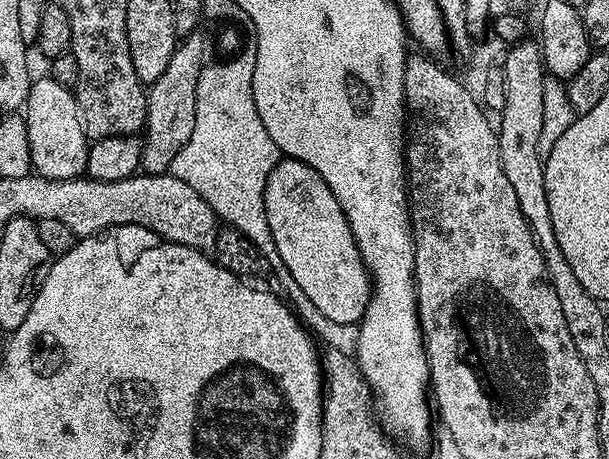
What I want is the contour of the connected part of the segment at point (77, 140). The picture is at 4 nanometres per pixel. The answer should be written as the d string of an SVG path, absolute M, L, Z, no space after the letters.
M49 75L37 76L30 87L26 106L26 120L30 135L30 155L32 168L46 179L74 179L85 176L88 167L88 147L90 139L84 134L80 122L80 108L76 106L76 94L71 88L56 83Z

